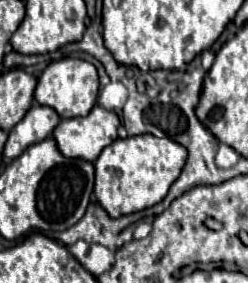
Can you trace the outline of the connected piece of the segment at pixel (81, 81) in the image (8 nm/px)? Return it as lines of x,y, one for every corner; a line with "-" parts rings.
60,59
52,61
40,75
38,75
38,85
34,89
34,99
40,105
52,107
62,119
72,119
72,117
86,117
90,109
96,105
98,97
98,73
96,67
88,61
82,59

